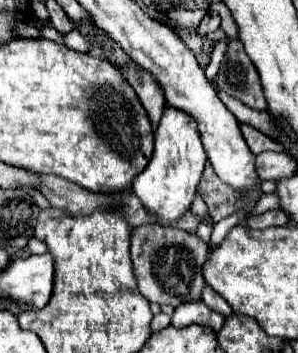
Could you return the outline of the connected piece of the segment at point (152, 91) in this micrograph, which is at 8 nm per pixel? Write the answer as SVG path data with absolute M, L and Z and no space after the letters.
M129 62L119 68L123 78L129 82L129 86L135 90L135 94L139 96L143 108L149 114L151 126L157 128L157 120L161 120L161 112L165 108L165 96L159 88L157 82L153 82L153 76L145 76L145 72L141 72L135 64L129 66Z

